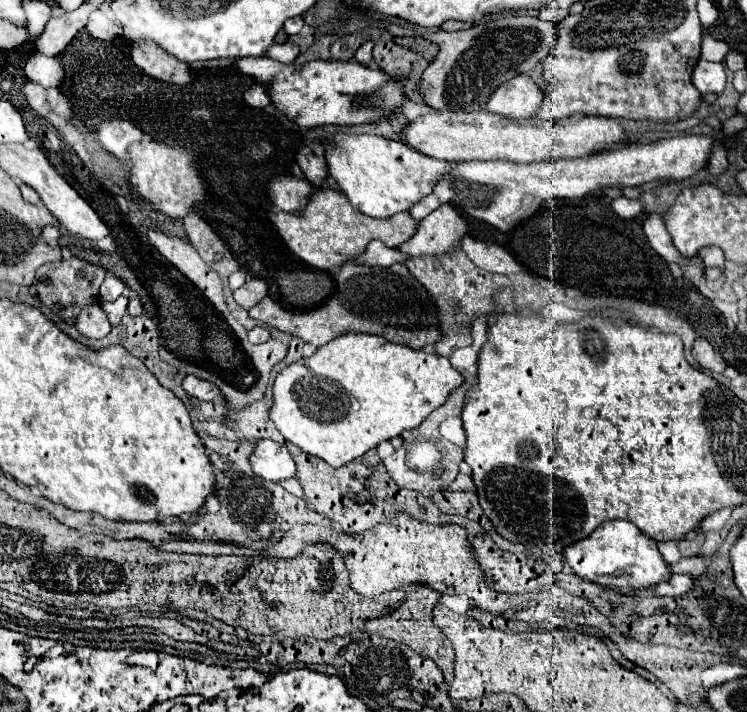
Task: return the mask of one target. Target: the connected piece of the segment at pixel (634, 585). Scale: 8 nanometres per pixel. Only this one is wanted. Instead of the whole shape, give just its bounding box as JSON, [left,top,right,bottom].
[564,520,672,592]

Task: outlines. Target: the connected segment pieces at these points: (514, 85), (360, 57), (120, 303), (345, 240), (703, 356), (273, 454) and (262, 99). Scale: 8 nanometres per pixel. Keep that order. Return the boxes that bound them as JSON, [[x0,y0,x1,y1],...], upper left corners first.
[[488,74,542,120],[356,42,374,66],[102,294,128,326],[268,188,418,270],[692,338,727,372],[250,440,296,482],[244,84,270,109]]

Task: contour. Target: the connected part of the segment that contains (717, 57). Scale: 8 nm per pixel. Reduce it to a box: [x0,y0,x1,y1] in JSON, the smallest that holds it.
[700,36,730,62]

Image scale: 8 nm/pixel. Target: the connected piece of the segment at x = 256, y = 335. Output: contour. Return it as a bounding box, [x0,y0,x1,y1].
[248,326,270,344]

